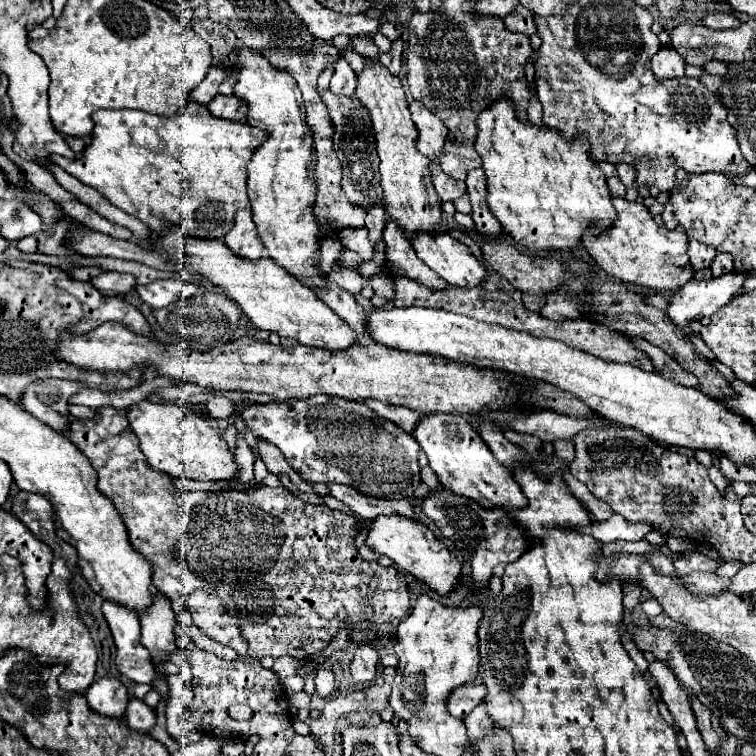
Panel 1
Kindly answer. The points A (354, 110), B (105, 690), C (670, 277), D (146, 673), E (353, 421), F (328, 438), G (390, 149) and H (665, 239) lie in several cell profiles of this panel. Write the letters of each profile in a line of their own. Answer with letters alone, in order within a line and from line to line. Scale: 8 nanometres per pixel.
A
B
C H
D
E F
G

